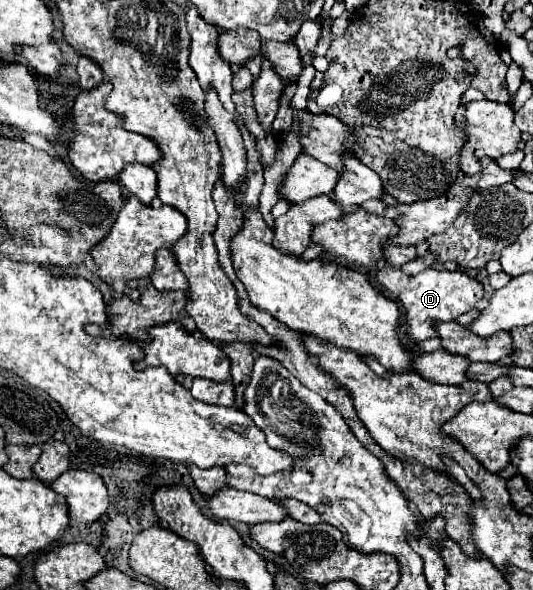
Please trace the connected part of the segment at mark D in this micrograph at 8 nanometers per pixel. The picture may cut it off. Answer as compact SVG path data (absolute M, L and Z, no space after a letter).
M380 265L378 267L378 283L384 285L390 291L390 297L402 305L404 309L404 325L406 333L416 339L434 339L438 337L438 331L434 331L434 323L438 321L454 321L458 315L462 315L469 310L475 309L476 304L484 297L484 287L480 281L474 277L456 271L436 271L436 269L424 269L418 275L406 275L402 269L392 267L392 265Z

